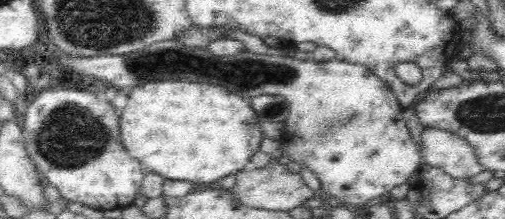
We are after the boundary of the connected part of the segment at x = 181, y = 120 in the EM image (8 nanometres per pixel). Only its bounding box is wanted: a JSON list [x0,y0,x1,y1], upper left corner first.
[119,81,265,187]

